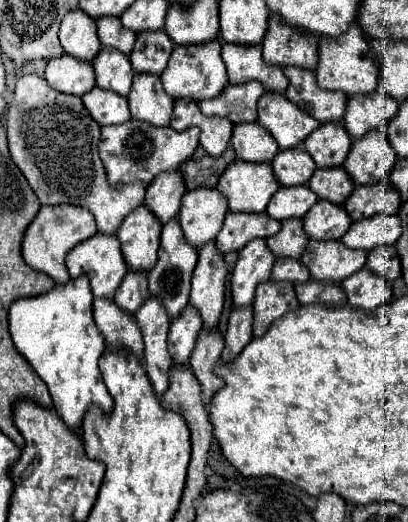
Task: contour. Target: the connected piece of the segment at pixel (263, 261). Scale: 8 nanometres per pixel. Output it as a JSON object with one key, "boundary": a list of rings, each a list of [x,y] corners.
{"boundary":[[[265,238],[251,240],[241,252],[231,276],[231,294],[235,308],[249,306],[255,298],[255,288],[271,278],[275,256],[267,250]]]}

